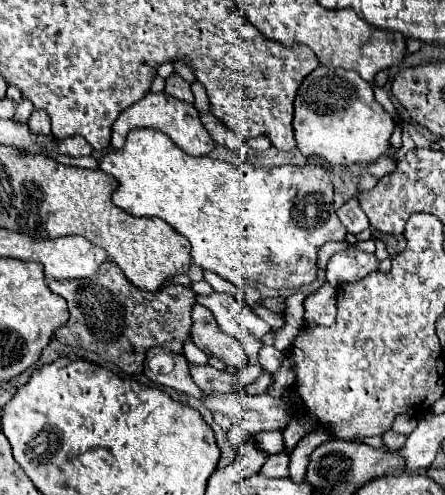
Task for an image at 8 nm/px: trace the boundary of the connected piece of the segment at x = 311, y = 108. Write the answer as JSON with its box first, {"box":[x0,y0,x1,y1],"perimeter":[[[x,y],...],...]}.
{"box":[293,66,395,166],"perimeter":[[[319,66],[303,80],[297,92],[293,128],[295,128],[295,140],[299,146],[299,152],[303,156],[319,156],[331,164],[349,166],[349,164],[369,164],[379,160],[389,148],[389,138],[393,134],[395,124],[393,124],[393,118],[375,100],[371,84],[363,82],[363,78],[357,76],[355,70]]]}

